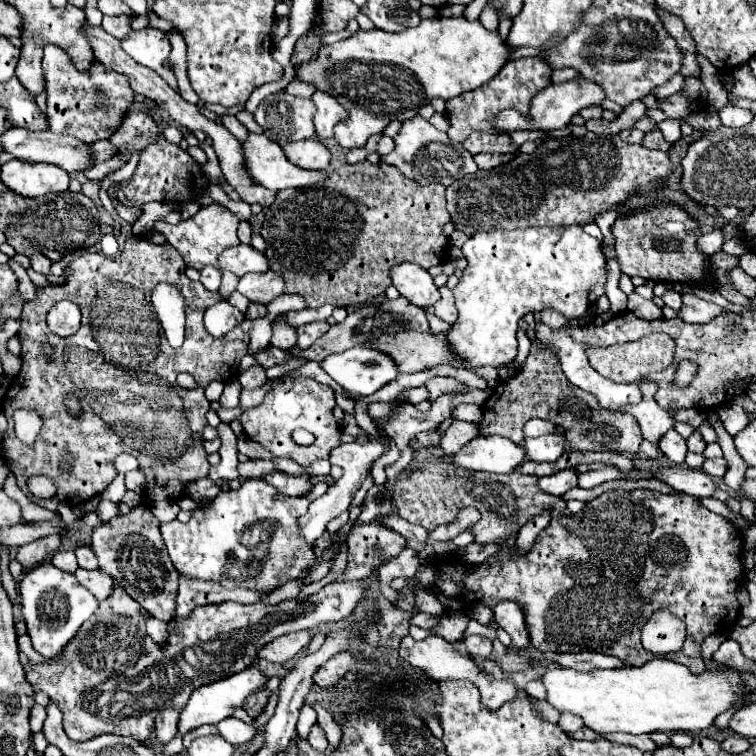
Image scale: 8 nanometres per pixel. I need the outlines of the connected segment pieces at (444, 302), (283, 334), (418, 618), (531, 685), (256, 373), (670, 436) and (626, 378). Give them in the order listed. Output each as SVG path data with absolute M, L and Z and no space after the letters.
M439 287L439 293L441 293L441 299L433 305L433 313L447 321L447 323L455 323L457 321L457 307L455 307L455 299L453 299L453 291L449 287Z
M279 319L279 325L273 327L273 337L271 337L271 345L279 347L279 349L293 349L297 343L297 333L293 327L285 325Z
M415 613L413 619L411 619L411 625L419 625L419 627L425 627L425 629L433 629L439 621L441 621L443 615L429 615L429 613Z
M540 679L529 682L525 686L525 691L527 692L529 696L532 696L541 700L546 699L545 687L541 683Z
M251 367L247 371L243 371L239 375L239 383L243 385L243 389L257 389L267 381L265 377L265 369L263 367Z
M669 429L661 441L659 441L659 449L665 453L665 457L669 457L673 463L683 463L685 461L685 453L687 453L687 443L685 439L675 431Z
M651 333L647 337L641 337L637 341L625 343L625 345L611 345L611 347L587 347L587 359L599 373L607 375L607 379L613 379L615 383L637 383L647 379L653 373L661 373L667 365L673 361L675 343L665 333Z

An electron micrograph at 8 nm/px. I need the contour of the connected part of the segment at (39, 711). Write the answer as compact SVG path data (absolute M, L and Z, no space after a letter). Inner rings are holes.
M33 705L33 709L31 709L31 731L33 733L37 733L37 731L41 731L41 727L43 727L43 721L45 721L45 707L41 707L41 705Z

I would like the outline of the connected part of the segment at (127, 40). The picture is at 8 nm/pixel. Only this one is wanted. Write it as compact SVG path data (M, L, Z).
M145 27L141 31L131 31L121 39L121 49L139 65L157 71L173 89L177 89L177 79L173 71L165 67L171 45L163 31L151 27Z

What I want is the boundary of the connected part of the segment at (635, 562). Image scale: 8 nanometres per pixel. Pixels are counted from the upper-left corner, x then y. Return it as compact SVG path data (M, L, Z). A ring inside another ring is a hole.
M607 491L603 495L599 495L597 499L585 503L585 507L575 513L575 515L553 515L551 517L551 523L547 529L543 529L535 541L535 545L531 547L529 553L517 557L517 559L511 559L513 549L503 549L499 551L499 559L501 559L501 565L491 565L491 563L481 563L479 567L469 567L459 559L459 555L451 553L451 555L445 555L439 563L435 563L435 571L437 571L437 581L435 585L431 587L431 591L437 595L437 599L443 603L443 607L446 613L464 612L464 599L466 606L469 605L469 601L485 601L489 607L497 605L499 601L503 599L511 599L515 601L523 613L525 613L525 623L527 623L527 631L529 631L529 639L533 643L535 649L539 649L541 653L569 653L569 651L593 651L593 653L607 653L607 655L615 655L619 659L623 659L625 663L633 663L635 667L639 665L645 665L647 661L653 659L651 653L647 653L641 645L641 629L643 625L647 623L647 619L659 611L659 609L665 609L665 611L671 611L675 617L679 617L685 627L687 627L687 639L685 639L685 645L681 651L677 653L671 653L671 661L677 661L681 665L685 665L689 671L693 673L703 673L705 671L705 663L701 659L701 643L707 635L715 633L719 629L719 621L731 621L735 623L737 621L737 615L741 611L739 603L737 603L737 589L745 583L745 569L743 569L743 563L741 563L741 557L743 557L743 535L739 529L735 529L727 519L723 519L721 515L715 515L711 513L709 509L705 509L697 497L689 497L685 493L675 493L675 495L661 495L661 493L655 493L655 491Z

